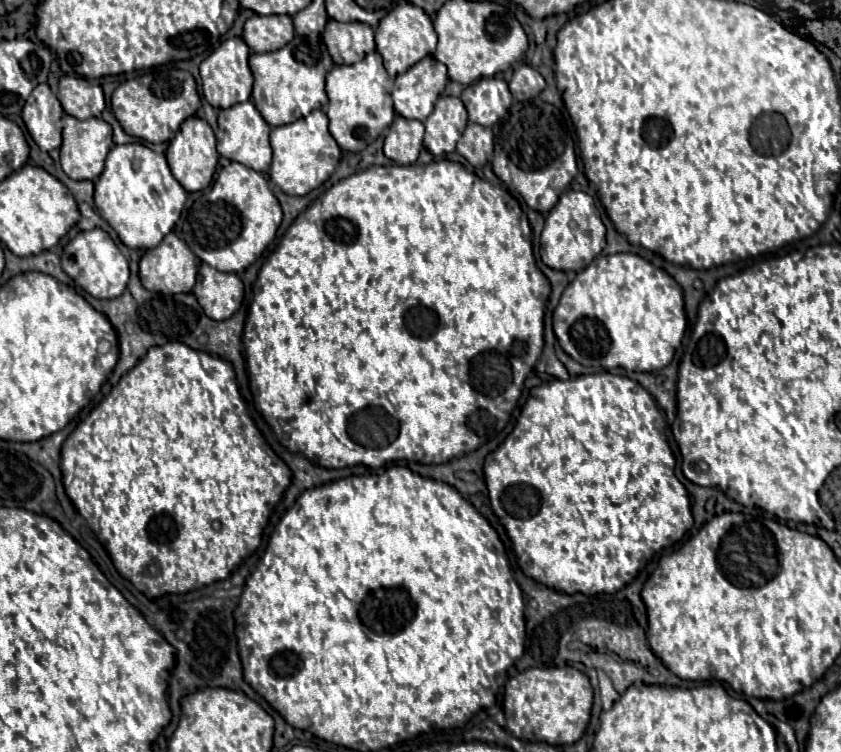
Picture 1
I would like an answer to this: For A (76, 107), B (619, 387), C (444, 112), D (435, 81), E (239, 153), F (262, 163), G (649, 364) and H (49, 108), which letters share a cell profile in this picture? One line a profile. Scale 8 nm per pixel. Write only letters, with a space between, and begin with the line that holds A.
A
B
C
D
E F
G
H

